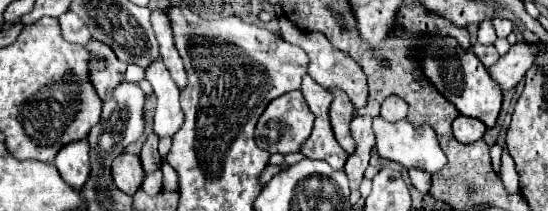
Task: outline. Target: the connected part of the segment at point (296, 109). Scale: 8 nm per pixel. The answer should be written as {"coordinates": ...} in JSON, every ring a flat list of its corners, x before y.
{"coordinates":[[289,92,279,98,275,98,265,112,261,114,257,128,255,128,255,144,269,154,289,154,299,152,301,144,309,138,313,130,313,112,309,110,305,98,301,92]]}

